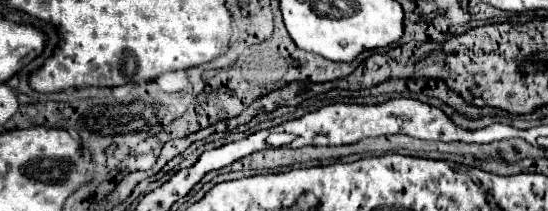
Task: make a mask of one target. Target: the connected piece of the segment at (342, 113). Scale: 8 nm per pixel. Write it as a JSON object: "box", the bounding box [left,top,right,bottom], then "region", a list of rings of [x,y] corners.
{"box":[274,99,520,149],"region":[[[390,99],[382,105],[348,105],[348,103],[336,103],[336,105],[326,105],[318,111],[306,113],[300,119],[286,121],[274,127],[278,133],[292,133],[294,141],[288,145],[292,149],[304,147],[304,145],[314,145],[314,147],[328,147],[328,145],[350,145],[358,143],[364,137],[380,137],[380,135],[394,135],[394,133],[404,133],[416,139],[426,139],[426,141],[462,141],[462,143],[492,143],[492,141],[502,141],[502,139],[512,139],[520,137],[520,129],[514,129],[510,125],[500,125],[494,123],[490,127],[484,127],[480,131],[464,131],[436,107],[420,103],[416,99]]]}

